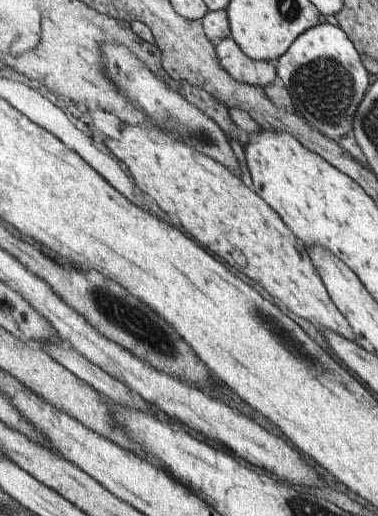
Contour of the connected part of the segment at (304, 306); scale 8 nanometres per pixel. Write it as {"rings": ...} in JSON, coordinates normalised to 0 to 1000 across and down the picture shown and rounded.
{"rings":[[[325,242],[317,269],[280,269],[283,285],[347,335],[357,362],[421,397],[434,415],[479,428],[479,440],[542,484],[569,490],[574,498],[601,506],[622,523],[632,523],[683,548],[717,576],[738,579],[749,591],[807,622],[817,622],[839,638],[862,636],[907,655],[934,659],[939,649],[918,626],[918,618],[892,601],[868,572],[849,533],[828,517],[817,490],[794,471],[765,440],[743,426],[738,413],[669,366],[659,366],[632,343],[622,343],[590,320],[526,297],[521,289],[439,262],[415,248],[384,244]]]}

